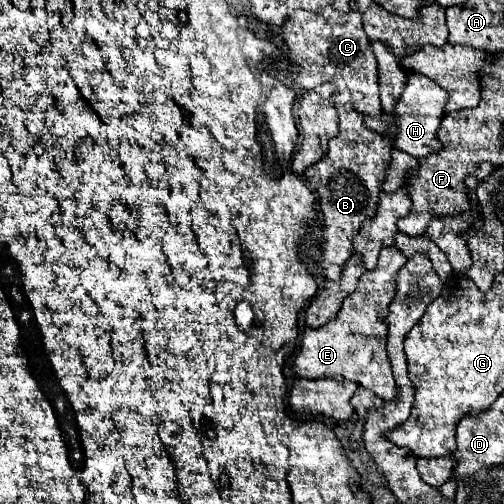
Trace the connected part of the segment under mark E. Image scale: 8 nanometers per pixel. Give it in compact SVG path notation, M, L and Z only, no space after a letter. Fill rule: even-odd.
M396 246L382 248L376 268L360 276L356 292L344 300L336 318L316 330L304 328L298 352L294 356L294 374L298 378L342 376L362 388L372 390L382 400L392 400L396 396L396 382L386 356L386 316L390 300L396 292L394 278L404 262L406 256ZM348 340L354 340L354 343L348 346Z

